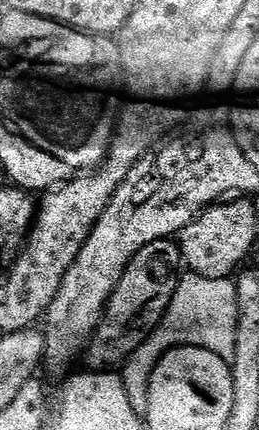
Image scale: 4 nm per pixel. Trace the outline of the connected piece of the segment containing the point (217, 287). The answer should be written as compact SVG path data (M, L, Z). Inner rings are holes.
M199 274L183 277L178 283L172 304L166 310L158 327L140 344L135 354L121 367L122 383L128 392L132 408L145 411L148 404L148 384L156 364L175 346L205 346L233 348L236 344L236 288L230 278L205 278Z

